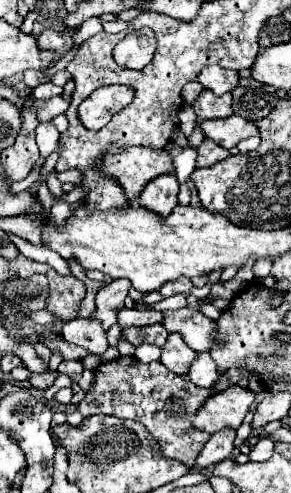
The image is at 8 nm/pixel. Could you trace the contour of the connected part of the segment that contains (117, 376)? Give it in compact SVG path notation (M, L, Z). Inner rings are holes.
M120 357L110 363L102 363L94 371L94 383L90 393L78 403L78 411L84 419L92 415L114 415L120 419L132 419L142 423L152 437L158 441L162 455L182 461L188 467L194 467L196 457L202 447L212 437L206 431L192 427L192 417L202 407L202 403L214 395L212 389L200 389L190 381L184 381L180 375L168 371L160 361L140 363L136 357Z

